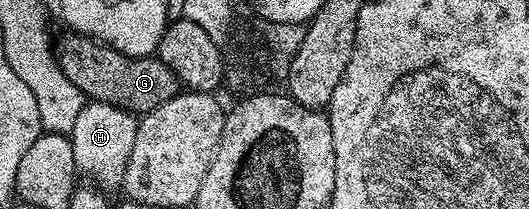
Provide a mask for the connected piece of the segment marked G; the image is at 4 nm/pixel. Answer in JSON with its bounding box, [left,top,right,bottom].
[57,32,181,116]

